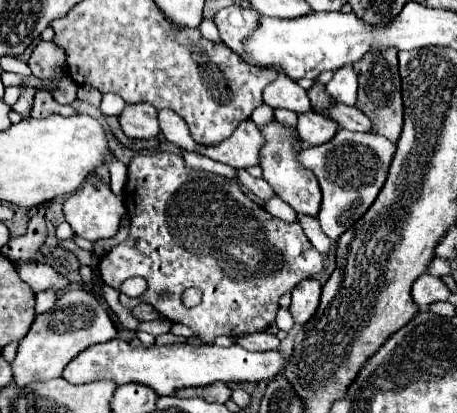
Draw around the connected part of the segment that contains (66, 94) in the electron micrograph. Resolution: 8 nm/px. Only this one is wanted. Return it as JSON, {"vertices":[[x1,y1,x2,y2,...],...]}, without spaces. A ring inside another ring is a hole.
{"vertices":[[63,76,58,80,56,88,51,92,54,99,59,103,71,105,75,101,75,93,77,93,77,85,73,83,70,76]]}

